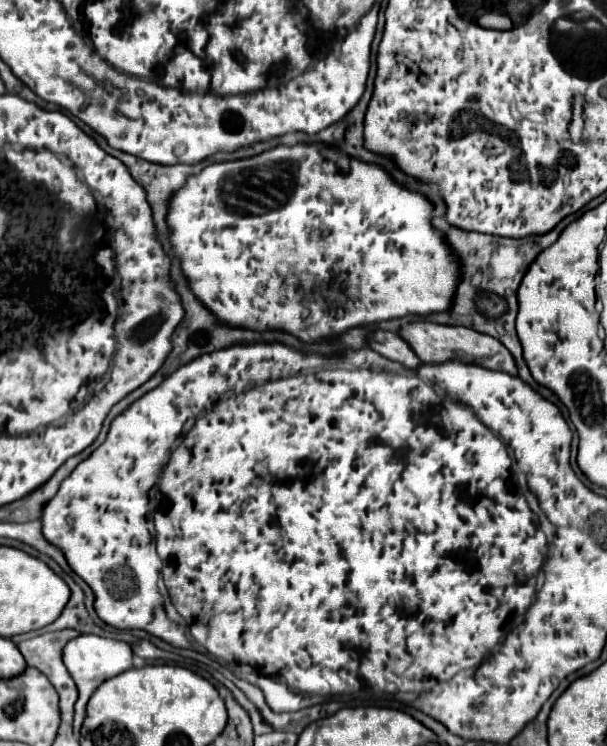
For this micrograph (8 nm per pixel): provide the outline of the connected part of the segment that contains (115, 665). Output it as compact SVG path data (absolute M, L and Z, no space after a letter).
M78 635L74 637L70 643L66 643L64 653L62 653L64 665L68 669L68 673L72 675L76 687L78 687L78 701L76 701L76 719L80 715L84 715L86 703L90 699L90 695L110 677L120 675L122 671L128 671L132 667L132 649L128 643L124 641L116 641L116 639L104 639L98 635Z

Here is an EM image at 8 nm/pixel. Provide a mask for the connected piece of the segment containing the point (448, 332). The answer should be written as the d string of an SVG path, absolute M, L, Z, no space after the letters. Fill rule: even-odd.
M414 321L414 323L406 323L400 329L400 337L410 345L410 349L414 349L416 357L422 363L444 363L448 359L460 359L464 363L516 375L516 363L510 351L498 339L478 333L474 329L468 329L468 327L450 327L450 325L438 325L432 321Z

